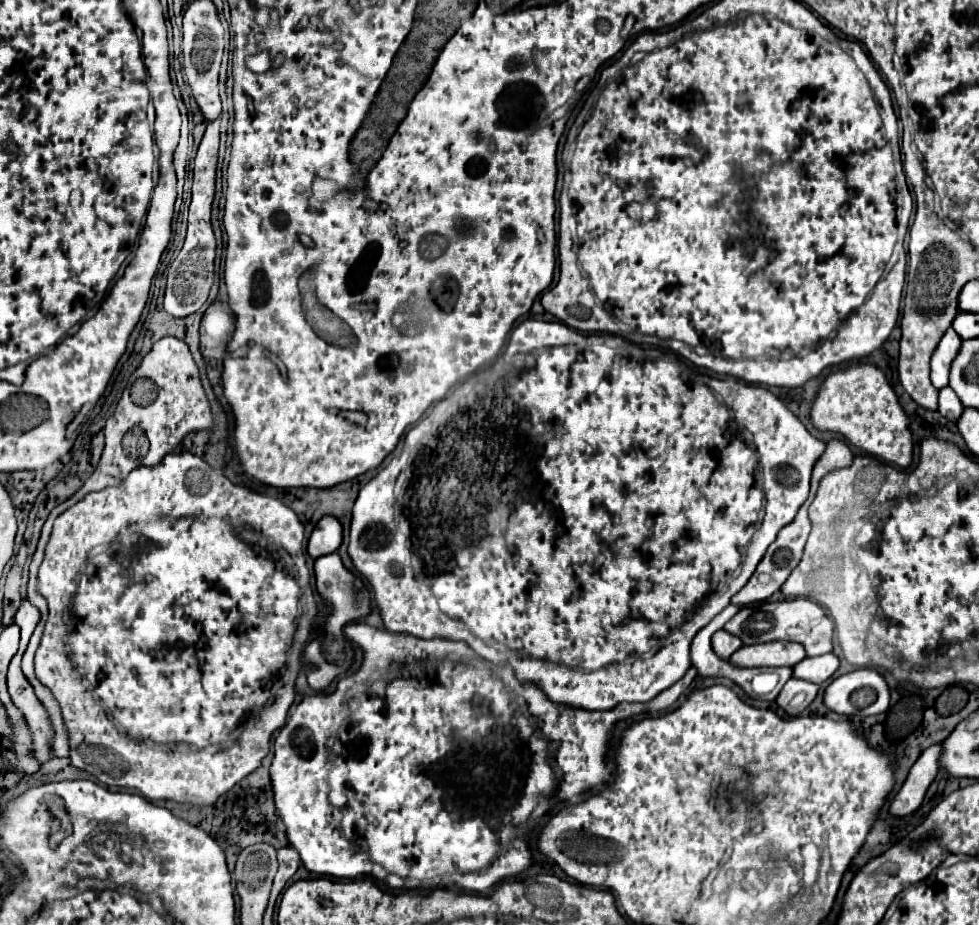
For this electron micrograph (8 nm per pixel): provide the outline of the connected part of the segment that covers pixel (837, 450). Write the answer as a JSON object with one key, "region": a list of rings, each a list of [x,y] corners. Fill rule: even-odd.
{"region":[[[829,440],[825,446],[825,452],[821,454],[821,458],[817,458],[817,462],[813,464],[813,472],[811,472],[811,490],[809,490],[809,498],[815,496],[817,484],[819,480],[835,468],[841,466],[849,466],[849,462],[853,460],[853,454],[849,450],[849,446],[841,440]]]}

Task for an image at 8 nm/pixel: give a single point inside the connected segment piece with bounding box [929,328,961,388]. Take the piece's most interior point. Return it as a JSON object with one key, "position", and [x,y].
{"position":[947,346]}

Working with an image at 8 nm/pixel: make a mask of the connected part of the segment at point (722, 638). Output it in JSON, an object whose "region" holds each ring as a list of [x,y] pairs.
{"region":[[[719,630],[713,634],[713,650],[717,652],[717,656],[723,656],[723,658],[729,658],[735,650],[741,648],[741,640],[739,638],[733,638],[731,634],[727,634],[725,630]]]}

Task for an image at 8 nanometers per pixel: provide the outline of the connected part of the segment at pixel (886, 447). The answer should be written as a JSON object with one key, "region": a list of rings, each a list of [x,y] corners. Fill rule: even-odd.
{"region":[[[855,362],[829,374],[813,402],[811,420],[817,430],[839,432],[853,446],[879,457],[882,461],[901,469],[908,469],[911,464],[913,444],[907,416],[899,406],[897,396],[883,372],[870,363]]]}

